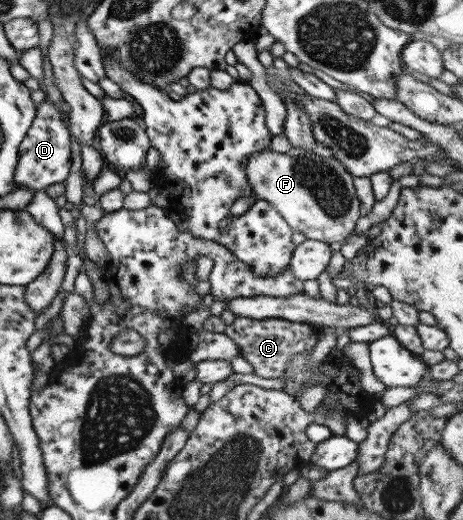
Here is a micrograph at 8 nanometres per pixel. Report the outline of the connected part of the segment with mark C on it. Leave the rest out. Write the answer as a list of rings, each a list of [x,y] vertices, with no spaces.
[[[236,317],[223,333],[234,341],[241,356],[252,365],[254,374],[262,379],[282,378],[288,370],[292,355],[311,355],[317,344],[315,325],[282,319],[264,319],[254,321],[246,317]]]

